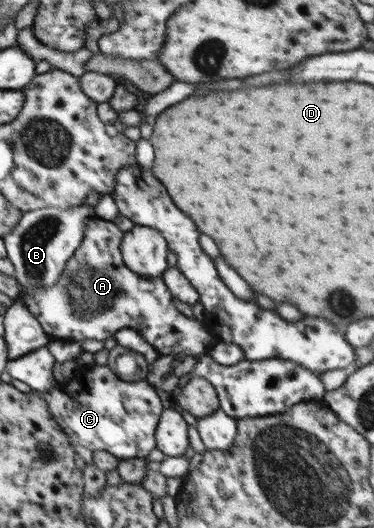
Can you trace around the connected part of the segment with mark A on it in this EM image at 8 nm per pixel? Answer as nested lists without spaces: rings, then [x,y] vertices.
[[[96,216],[85,226],[82,243],[74,255],[66,263],[65,270],[52,288],[36,289],[22,295],[24,304],[42,325],[49,340],[64,339],[82,344],[84,340],[106,340],[113,338],[117,330],[131,328],[142,335],[160,355],[195,354],[202,355],[213,343],[212,334],[197,319],[185,316],[172,302],[173,294],[168,290],[162,277],[148,278],[132,272],[126,265],[121,254],[121,242],[124,233],[113,221]]]

